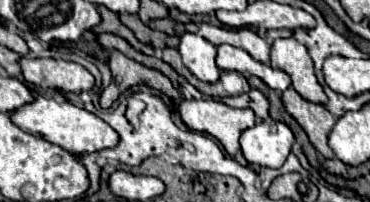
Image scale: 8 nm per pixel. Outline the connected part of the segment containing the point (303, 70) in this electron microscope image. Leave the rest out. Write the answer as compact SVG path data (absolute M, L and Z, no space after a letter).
M278 38L272 44L272 66L284 70L292 78L294 90L308 102L326 104L328 98L314 76L314 62L308 50L294 38Z

